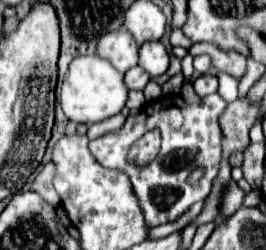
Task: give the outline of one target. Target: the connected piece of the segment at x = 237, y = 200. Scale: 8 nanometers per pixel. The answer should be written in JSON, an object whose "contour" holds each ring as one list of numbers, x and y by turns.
{"contour":[[232,181,224,193,224,199,222,199,222,207,220,207,220,213,226,213,226,217,230,213,234,213,234,207,240,207,242,205,242,197,244,197,244,191]]}

